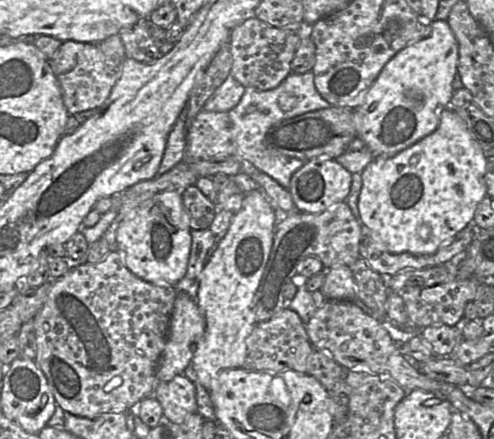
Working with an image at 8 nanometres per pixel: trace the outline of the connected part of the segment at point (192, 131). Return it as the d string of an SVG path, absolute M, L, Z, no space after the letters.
M313 71L303 74L291 73L278 87L266 91L247 87L240 102L231 110L224 112L201 110L196 115L187 131L186 159L235 156L250 162L255 168L288 189L292 175L306 162L269 148L266 140L268 130L278 122L330 106L315 87Z

